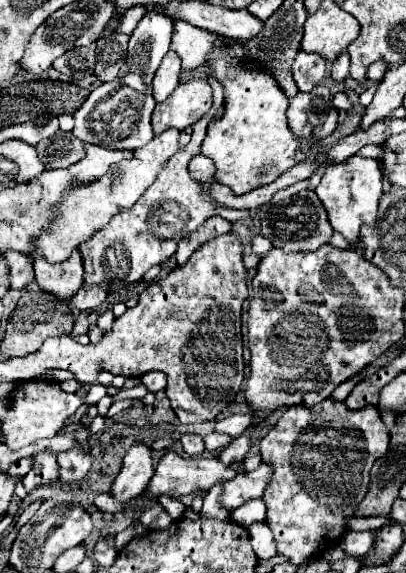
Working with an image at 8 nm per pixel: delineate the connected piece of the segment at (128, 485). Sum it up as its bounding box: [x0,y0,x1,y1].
[110,441,154,501]

